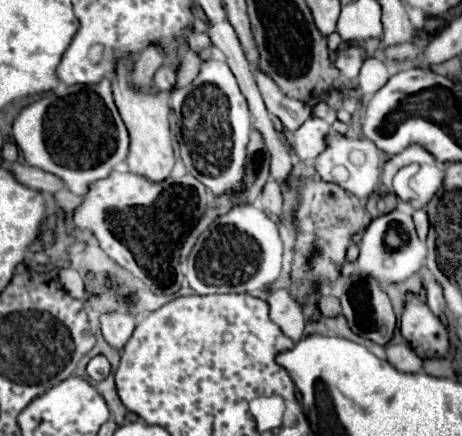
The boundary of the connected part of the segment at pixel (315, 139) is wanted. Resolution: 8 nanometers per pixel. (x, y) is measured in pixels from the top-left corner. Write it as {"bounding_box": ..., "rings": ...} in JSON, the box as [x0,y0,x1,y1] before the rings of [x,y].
{"bounding_box":[288,116,330,160],"rings":[[[310,116],[296,132],[288,136],[292,154],[298,160],[314,160],[324,150],[324,136],[330,132],[330,124],[322,118]]]}

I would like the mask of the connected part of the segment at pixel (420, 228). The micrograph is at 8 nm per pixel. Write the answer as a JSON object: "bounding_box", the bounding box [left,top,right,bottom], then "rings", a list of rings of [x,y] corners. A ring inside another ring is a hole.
{"bounding_box":[412,208,428,240],"rings":[[[420,208],[420,210],[416,210],[412,214],[412,218],[414,218],[414,226],[416,226],[416,232],[418,232],[418,238],[426,240],[426,234],[428,234],[428,216],[426,216],[426,212]]]}

